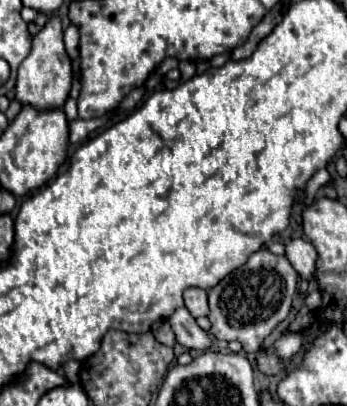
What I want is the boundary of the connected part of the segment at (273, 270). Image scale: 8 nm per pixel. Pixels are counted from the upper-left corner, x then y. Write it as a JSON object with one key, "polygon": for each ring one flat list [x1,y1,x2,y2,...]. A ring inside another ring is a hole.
{"polygon":[[267,248,257,250,239,268,227,274,209,294,209,334,217,340,237,340,243,344,243,352,257,352,271,332,287,318,291,310,291,298,297,290,297,272,285,256,275,256]]}

